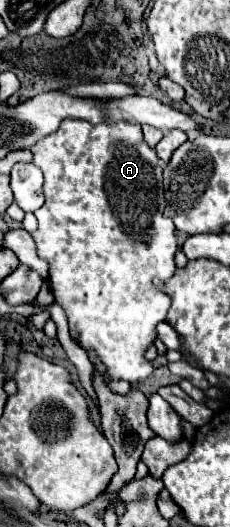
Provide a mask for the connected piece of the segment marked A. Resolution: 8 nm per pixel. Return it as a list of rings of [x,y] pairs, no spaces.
[[[66,118],[60,124],[60,130],[56,130],[56,134],[50,134],[48,138],[42,138],[40,142],[36,142],[36,146],[30,148],[32,156],[34,156],[34,164],[42,168],[44,172],[44,196],[46,202],[34,212],[38,218],[38,228],[36,232],[32,232],[32,238],[36,242],[36,252],[40,258],[44,258],[50,264],[50,286],[52,286],[52,294],[54,300],[64,308],[66,316],[68,316],[68,324],[70,324],[70,334],[74,338],[78,338],[80,346],[86,350],[96,350],[98,356],[102,358],[102,362],[108,368],[108,374],[112,374],[112,378],[116,380],[126,380],[126,382],[138,382],[138,380],[146,380],[152,374],[152,364],[144,358],[144,350],[154,342],[156,336],[156,326],[158,322],[162,322],[166,318],[168,306],[170,306],[170,298],[166,294],[160,294],[154,286],[154,278],[158,280],[168,280],[176,266],[174,266],[174,254],[176,254],[176,228],[172,226],[172,220],[164,218],[164,192],[162,192],[162,162],[156,156],[154,148],[150,148],[144,138],[142,138],[142,126],[140,124],[128,124],[124,120],[120,122],[102,122],[102,124],[90,124],[86,120],[76,120],[76,118]]]

